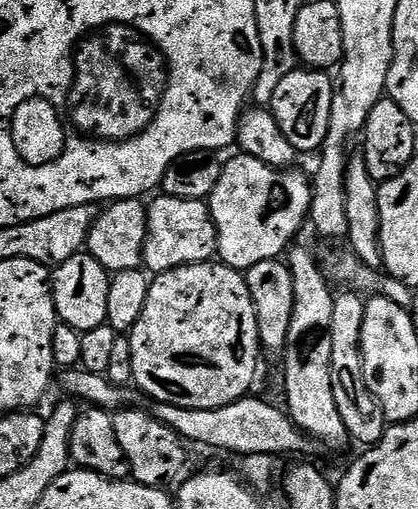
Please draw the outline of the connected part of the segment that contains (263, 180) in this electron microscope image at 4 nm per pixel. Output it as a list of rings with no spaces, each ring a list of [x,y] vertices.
[[[242,154],[220,167],[209,207],[219,235],[217,256],[222,263],[246,270],[257,262],[278,260],[292,247],[291,239],[303,223],[308,223],[311,210],[311,180],[295,171],[271,168]]]

